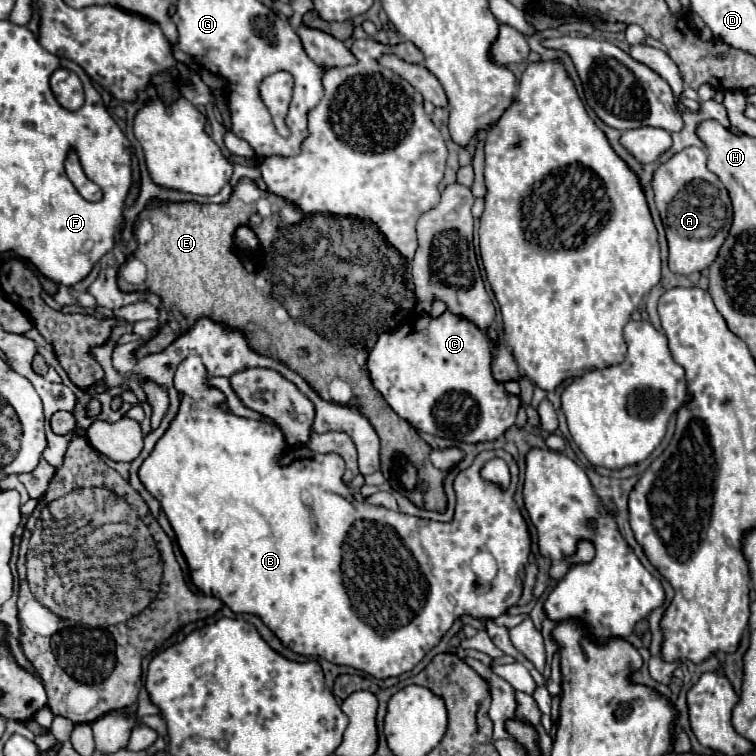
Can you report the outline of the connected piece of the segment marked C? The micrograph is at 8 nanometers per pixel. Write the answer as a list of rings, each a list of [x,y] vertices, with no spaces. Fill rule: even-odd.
[[[444,311],[440,317],[428,317],[426,329],[416,331],[412,323],[396,331],[382,333],[368,355],[368,373],[374,387],[384,395],[390,407],[406,419],[414,429],[438,437],[456,439],[464,443],[480,443],[498,439],[508,427],[516,423],[520,397],[510,395],[492,375],[492,351],[486,333],[468,317]]]

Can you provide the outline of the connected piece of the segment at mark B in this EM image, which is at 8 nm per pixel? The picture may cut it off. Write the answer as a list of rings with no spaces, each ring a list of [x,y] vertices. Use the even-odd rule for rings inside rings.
[[[190,355],[186,357],[174,375],[174,387],[178,391],[180,397],[180,407],[176,417],[172,419],[170,427],[166,429],[166,433],[158,439],[156,447],[152,449],[152,453],[144,459],[138,477],[144,483],[144,487],[160,501],[174,533],[176,533],[176,541],[180,545],[180,551],[186,557],[188,569],[190,569],[190,579],[192,583],[206,595],[214,595],[218,597],[226,607],[230,607],[234,613],[256,613],[258,617],[262,617],[262,621],[280,637],[280,641],[290,647],[294,653],[300,655],[312,655],[312,657],[322,657],[330,663],[336,665],[348,665],[354,669],[362,669],[368,675],[376,677],[376,679],[386,679],[386,677],[396,677],[402,675],[410,669],[414,669],[422,657],[434,647],[438,645],[438,641],[442,639],[442,635],[452,627],[454,619],[458,615],[474,615],[478,619],[494,619],[498,615],[502,615],[502,609],[506,611],[508,607],[516,605],[520,595],[522,595],[522,583],[524,583],[524,567],[528,563],[528,555],[530,555],[530,531],[528,525],[514,501],[519,471],[516,467],[516,461],[512,459],[510,453],[502,451],[502,449],[494,449],[494,451],[482,451],[476,455],[474,463],[460,471],[454,479],[454,491],[456,491],[456,513],[454,519],[450,523],[440,523],[440,521],[428,521],[428,519],[420,519],[420,517],[412,517],[400,511],[390,511],[384,507],[372,507],[368,503],[356,501],[350,493],[350,489],[344,485],[342,475],[344,475],[344,459],[336,453],[324,453],[324,455],[314,455],[310,453],[310,457],[306,459],[294,459],[294,449],[288,445],[284,433],[280,431],[280,427],[276,425],[268,425],[266,421],[254,421],[254,419],[246,419],[246,417],[236,417],[234,413],[222,409],[226,395],[210,385],[210,375],[202,363],[202,359],[198,355]],[[500,457],[508,463],[510,467],[510,487],[502,489],[500,485],[482,479],[480,471],[484,467],[486,461]],[[356,521],[364,521],[364,551],[356,551],[352,547],[348,547],[348,573],[342,573],[342,559],[344,559],[344,541],[350,533],[350,527]],[[480,551],[488,551],[494,555],[494,559],[498,561],[498,575],[492,581],[490,589],[484,593],[478,593],[476,589],[476,575],[470,569],[470,561],[476,553]]]

